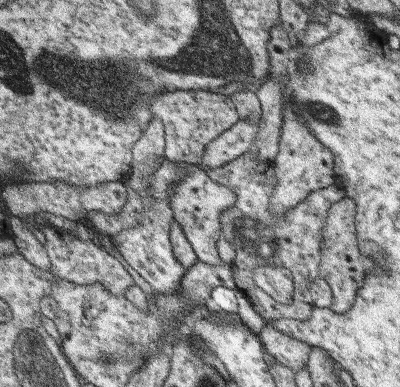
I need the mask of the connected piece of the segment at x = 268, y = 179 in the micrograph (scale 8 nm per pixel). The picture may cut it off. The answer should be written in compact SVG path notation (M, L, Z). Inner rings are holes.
M249 152L233 162L225 163L222 167L209 167L206 171L209 177L233 189L237 195L237 206L231 206L221 214L221 233L233 246L235 252L235 257L230 264L236 280L235 287L242 290L253 310L268 323L283 318L301 322L309 318L313 307L308 288L309 283L319 277L321 231L329 207L344 197L344 191L333 185L311 191L301 202L280 212L280 215L270 215L268 199L275 184L270 170L270 161L261 160L256 153ZM235 211L238 212L239 217L232 219L231 214ZM273 260L288 269L291 275L293 294L290 304L281 304L273 300L252 279L254 266L263 266Z

